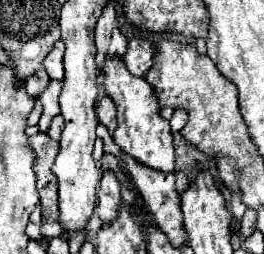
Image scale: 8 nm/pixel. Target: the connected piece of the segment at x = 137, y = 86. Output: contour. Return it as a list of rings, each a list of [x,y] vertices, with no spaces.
[[[112,56],[104,64],[104,88],[118,106],[118,128],[114,132],[114,142],[120,146],[120,150],[148,168],[174,172],[174,146],[170,124],[158,116],[160,106],[156,104],[156,96],[152,96],[152,86],[148,86],[146,80],[132,76],[128,68],[124,68],[122,58]]]

